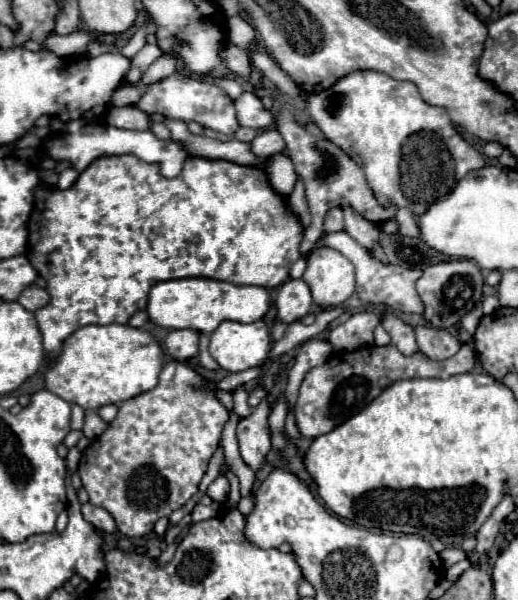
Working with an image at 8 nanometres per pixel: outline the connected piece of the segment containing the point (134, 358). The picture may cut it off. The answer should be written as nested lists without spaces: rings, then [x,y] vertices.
[[[128,324],[84,326],[64,342],[62,354],[56,358],[54,364],[50,364],[44,378],[46,378],[46,390],[60,396],[62,400],[78,404],[84,410],[98,410],[106,404],[120,404],[124,400],[130,400],[138,394],[152,390],[158,384],[158,374],[162,366],[164,366],[164,352],[150,332],[142,328],[132,328]]]

